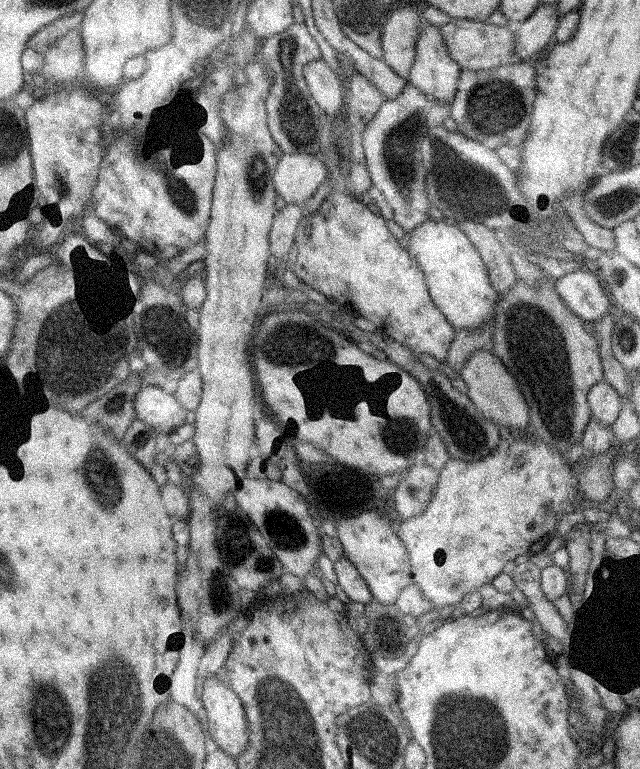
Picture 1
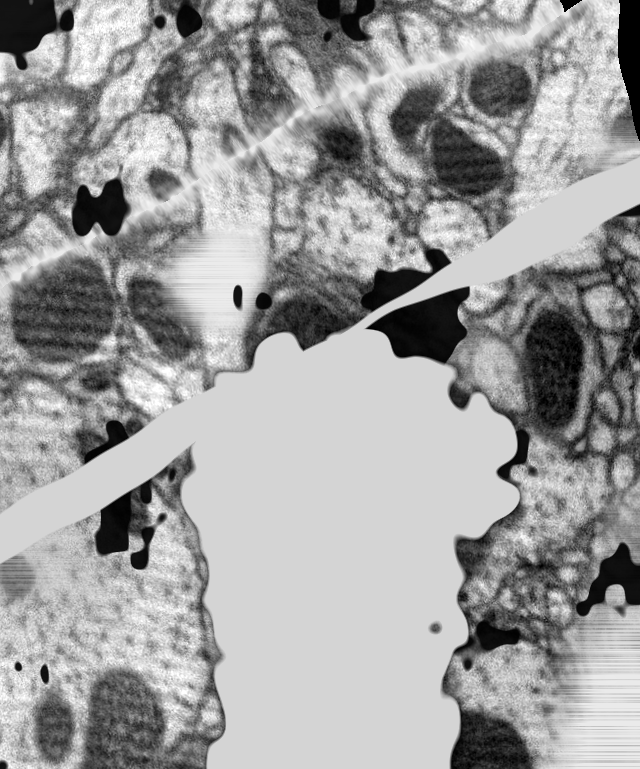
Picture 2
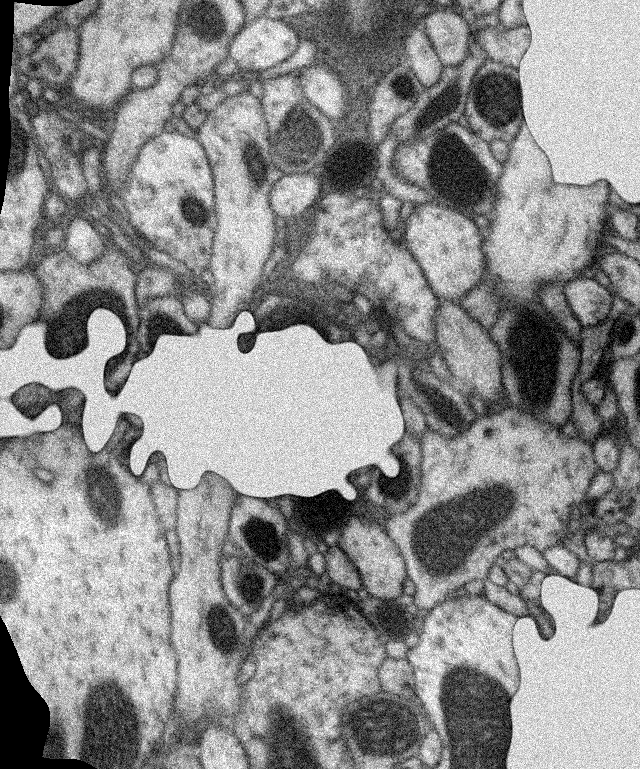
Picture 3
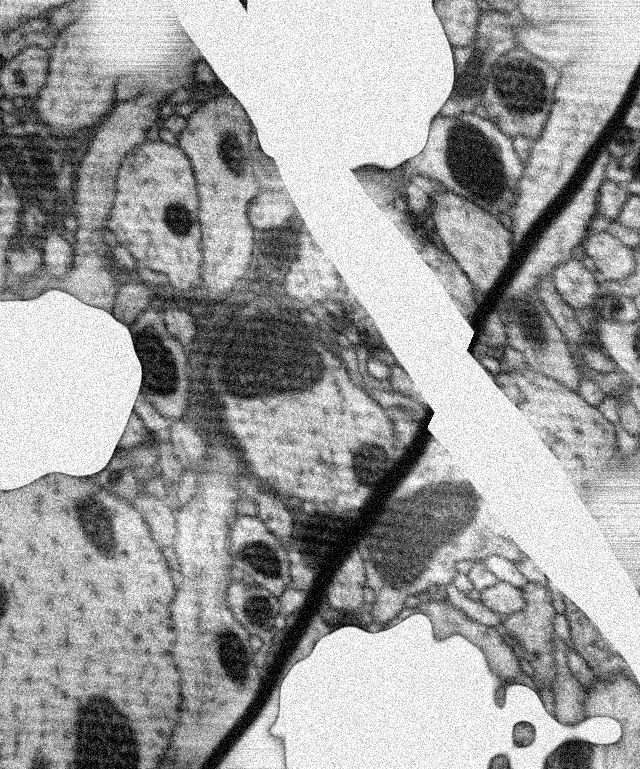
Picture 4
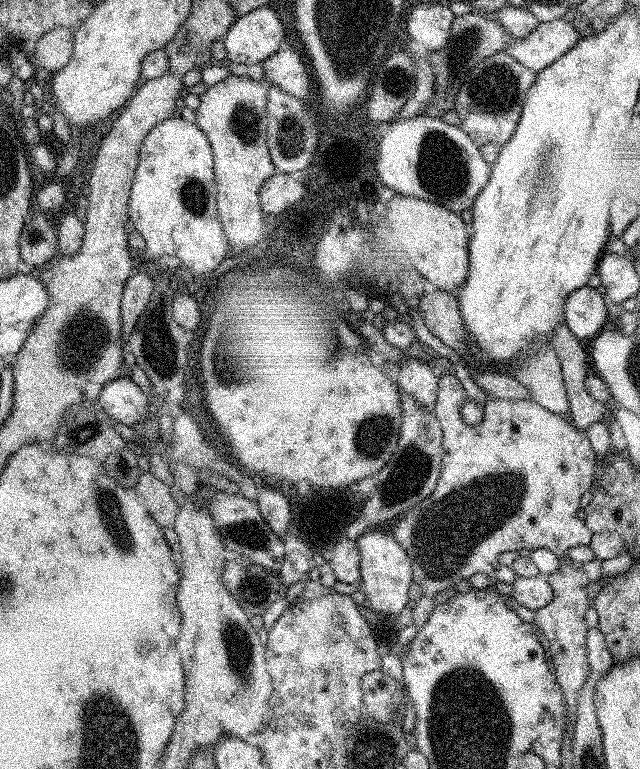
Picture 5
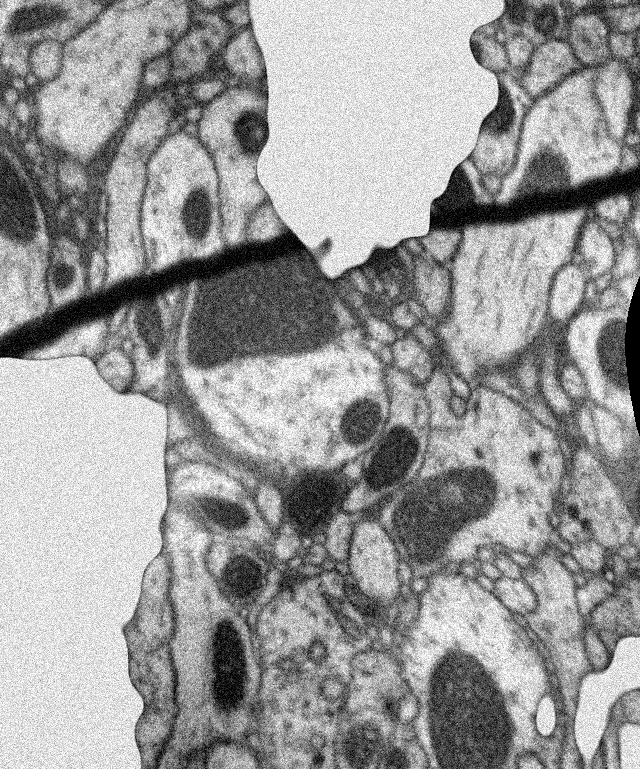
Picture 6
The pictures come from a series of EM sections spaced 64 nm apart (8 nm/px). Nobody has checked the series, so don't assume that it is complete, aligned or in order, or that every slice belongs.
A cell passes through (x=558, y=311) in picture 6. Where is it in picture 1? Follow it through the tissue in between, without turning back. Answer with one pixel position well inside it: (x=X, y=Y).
(x=581, y=292)

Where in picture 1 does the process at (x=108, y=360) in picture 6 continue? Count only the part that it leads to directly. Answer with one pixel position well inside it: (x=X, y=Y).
(x=162, y=411)

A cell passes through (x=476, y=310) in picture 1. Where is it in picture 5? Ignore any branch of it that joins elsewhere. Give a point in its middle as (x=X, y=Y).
(x=438, y=243)

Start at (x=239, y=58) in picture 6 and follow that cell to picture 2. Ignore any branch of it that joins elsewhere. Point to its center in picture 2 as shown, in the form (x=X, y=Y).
(x=234, y=8)

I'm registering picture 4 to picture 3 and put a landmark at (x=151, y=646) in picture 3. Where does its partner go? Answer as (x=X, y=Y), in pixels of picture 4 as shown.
(x=148, y=655)

